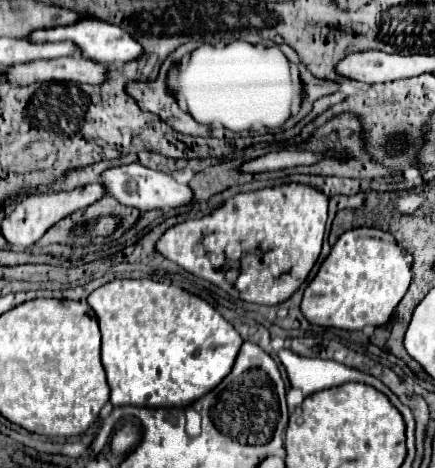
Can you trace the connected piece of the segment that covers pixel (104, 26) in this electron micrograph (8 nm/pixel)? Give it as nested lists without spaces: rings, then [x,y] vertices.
[[[80,19],[74,25],[66,25],[66,27],[52,27],[52,29],[40,29],[40,31],[36,29],[36,33],[28,37],[28,41],[72,41],[74,45],[80,45],[82,57],[92,59],[96,63],[106,63],[106,65],[134,61],[142,55],[140,43],[134,41],[126,31],[122,31],[112,23],[104,23],[96,19]]]

